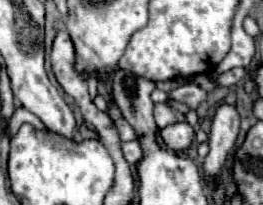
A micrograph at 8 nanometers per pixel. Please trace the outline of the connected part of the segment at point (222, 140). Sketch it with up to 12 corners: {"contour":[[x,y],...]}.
{"contour":[[233,104],[215,110],[209,154],[203,162],[207,180],[215,180],[239,134]]}

